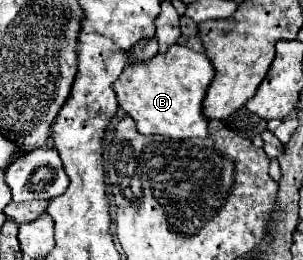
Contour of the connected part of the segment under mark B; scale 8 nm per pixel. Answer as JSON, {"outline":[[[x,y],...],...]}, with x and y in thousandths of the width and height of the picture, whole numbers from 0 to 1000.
{"outline":[[[564,173],[551,204],[518,204],[492,235],[419,242],[380,312],[393,412],[439,450],[452,504],[472,519],[538,519],[564,535],[683,527],[690,458],[670,435],[670,381],[710,296],[683,212],[611,173]]]}

